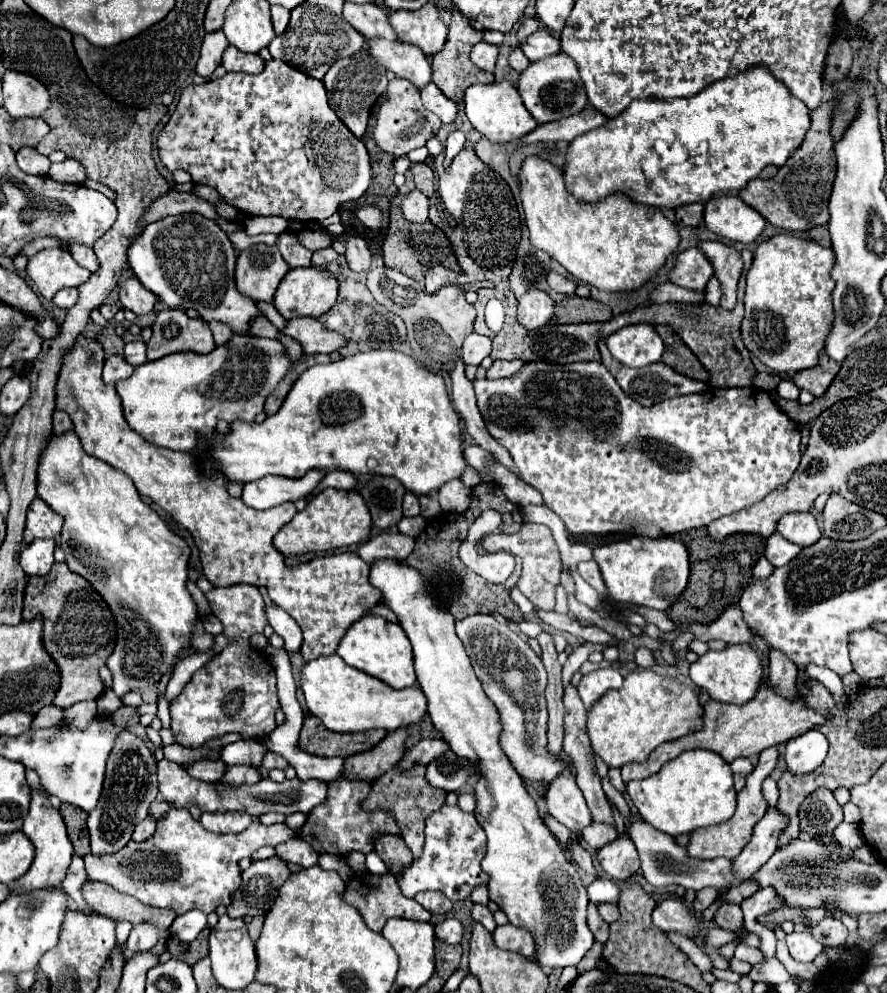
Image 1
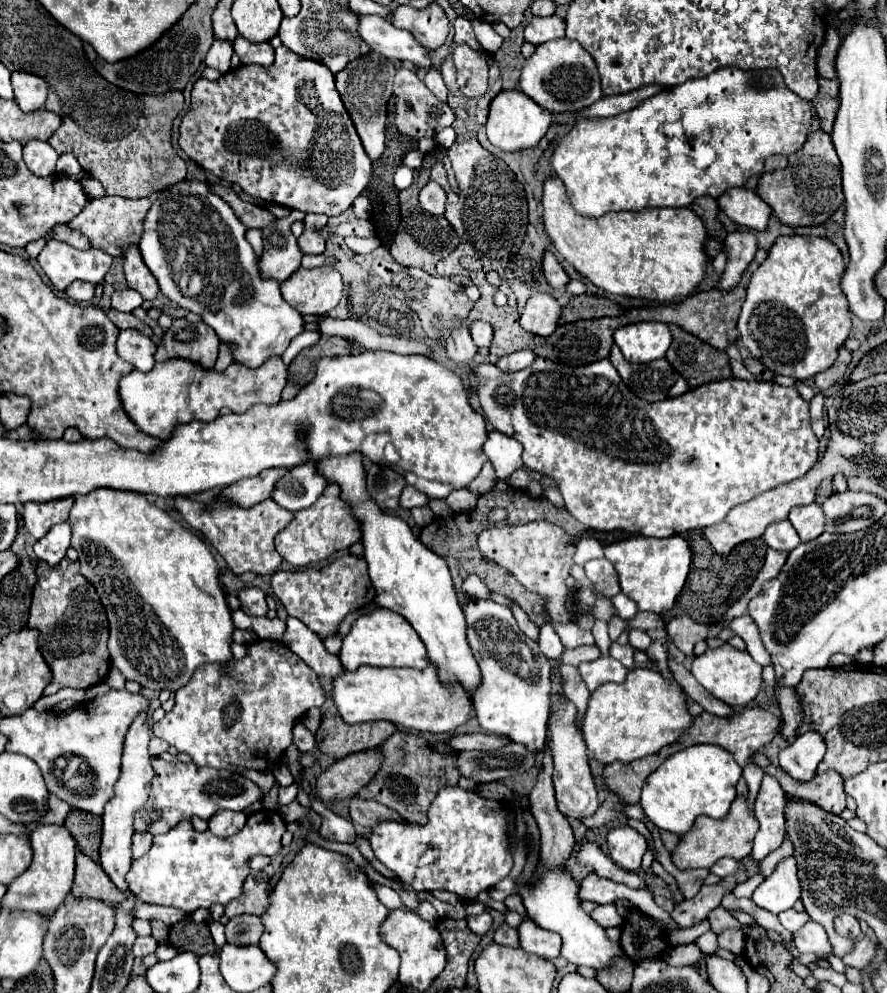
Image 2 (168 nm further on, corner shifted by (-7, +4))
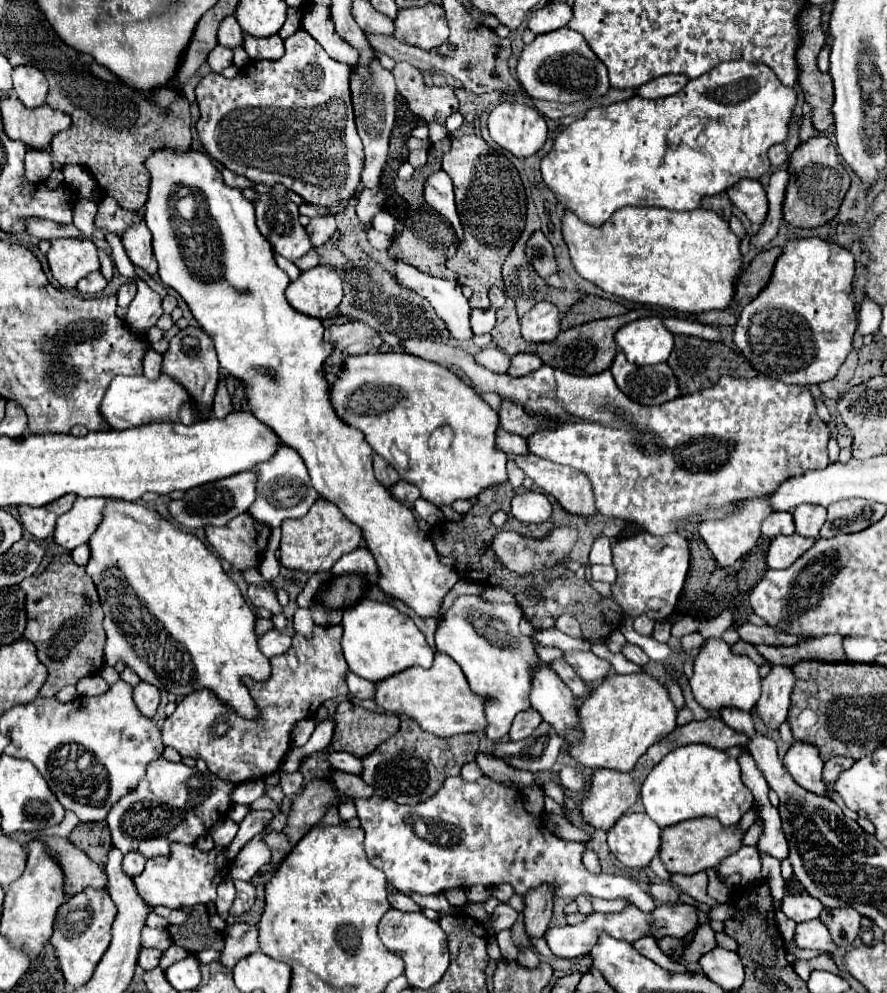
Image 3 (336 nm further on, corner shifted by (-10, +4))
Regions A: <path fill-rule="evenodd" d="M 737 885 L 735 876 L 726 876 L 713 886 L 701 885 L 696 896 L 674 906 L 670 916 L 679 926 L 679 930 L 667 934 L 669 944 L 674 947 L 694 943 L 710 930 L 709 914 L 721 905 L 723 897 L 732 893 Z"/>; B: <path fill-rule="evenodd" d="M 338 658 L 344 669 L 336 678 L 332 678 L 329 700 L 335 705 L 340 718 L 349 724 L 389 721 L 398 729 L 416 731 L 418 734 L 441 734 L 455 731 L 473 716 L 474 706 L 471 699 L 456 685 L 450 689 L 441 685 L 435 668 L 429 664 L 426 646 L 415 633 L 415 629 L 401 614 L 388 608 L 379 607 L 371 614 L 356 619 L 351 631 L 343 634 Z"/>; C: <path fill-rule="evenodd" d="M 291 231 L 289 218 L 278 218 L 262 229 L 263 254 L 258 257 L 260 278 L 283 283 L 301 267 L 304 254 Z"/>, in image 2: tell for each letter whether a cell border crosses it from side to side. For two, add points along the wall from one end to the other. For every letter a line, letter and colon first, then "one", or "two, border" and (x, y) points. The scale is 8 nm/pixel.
A: two, border (707, 918), (705, 917), (689, 927), (679, 929)
B: two, border (429, 666), (420, 670), (402, 666), (381, 667), (363, 664), (354, 670), (344, 669)
C: one

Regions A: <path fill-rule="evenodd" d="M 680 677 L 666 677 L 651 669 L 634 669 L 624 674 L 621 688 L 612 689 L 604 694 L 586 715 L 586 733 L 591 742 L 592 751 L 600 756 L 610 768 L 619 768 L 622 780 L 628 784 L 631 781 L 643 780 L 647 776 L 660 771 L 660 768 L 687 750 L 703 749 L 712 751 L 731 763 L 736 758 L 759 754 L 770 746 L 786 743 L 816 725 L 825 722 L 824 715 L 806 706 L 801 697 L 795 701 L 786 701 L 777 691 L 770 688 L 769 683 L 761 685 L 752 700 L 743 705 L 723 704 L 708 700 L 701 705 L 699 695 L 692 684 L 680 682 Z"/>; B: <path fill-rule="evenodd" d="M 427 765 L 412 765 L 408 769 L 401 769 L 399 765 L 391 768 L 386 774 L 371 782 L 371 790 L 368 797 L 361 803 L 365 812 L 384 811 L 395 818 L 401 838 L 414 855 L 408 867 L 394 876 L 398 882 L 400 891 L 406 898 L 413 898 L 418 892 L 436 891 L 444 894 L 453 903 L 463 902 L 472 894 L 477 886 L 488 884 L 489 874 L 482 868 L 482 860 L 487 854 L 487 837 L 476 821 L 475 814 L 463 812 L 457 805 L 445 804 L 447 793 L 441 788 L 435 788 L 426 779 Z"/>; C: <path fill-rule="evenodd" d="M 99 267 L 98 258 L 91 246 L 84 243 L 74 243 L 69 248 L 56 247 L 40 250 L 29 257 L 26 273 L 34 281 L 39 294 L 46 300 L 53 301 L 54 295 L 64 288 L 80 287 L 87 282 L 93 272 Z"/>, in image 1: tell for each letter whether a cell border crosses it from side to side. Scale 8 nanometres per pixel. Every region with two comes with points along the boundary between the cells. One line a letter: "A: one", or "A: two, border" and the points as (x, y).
A: two, border (703, 705), (699, 728), (676, 739), (660, 743), (644, 761), (628, 761), (620, 767)
B: two, border (444, 804), (424, 821), (422, 850), (419, 856), (414, 857)
C: two, border (67, 249), (75, 261), (92, 272)

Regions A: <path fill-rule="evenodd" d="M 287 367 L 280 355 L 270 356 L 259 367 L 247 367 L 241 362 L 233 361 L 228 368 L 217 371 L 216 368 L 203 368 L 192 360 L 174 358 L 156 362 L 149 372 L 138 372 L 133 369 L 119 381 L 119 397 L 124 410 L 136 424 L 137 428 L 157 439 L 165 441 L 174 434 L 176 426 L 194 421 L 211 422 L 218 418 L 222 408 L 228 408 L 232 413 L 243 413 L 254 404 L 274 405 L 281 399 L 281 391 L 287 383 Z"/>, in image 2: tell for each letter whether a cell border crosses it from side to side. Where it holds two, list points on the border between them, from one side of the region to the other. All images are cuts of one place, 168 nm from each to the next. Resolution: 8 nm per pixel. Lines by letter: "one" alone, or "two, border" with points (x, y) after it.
A: one

